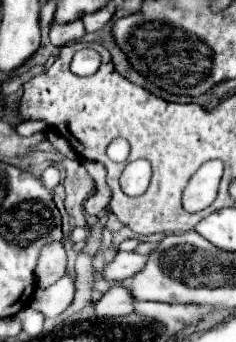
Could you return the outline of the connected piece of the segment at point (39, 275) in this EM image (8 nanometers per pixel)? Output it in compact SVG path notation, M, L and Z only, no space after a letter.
M61 242L46 243L40 249L38 265L36 265L36 279L40 287L48 287L56 283L66 273L66 251Z

